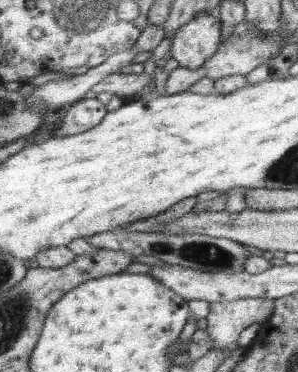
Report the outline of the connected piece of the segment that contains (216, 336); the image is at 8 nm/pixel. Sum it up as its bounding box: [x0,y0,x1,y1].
[206,297,274,355]

